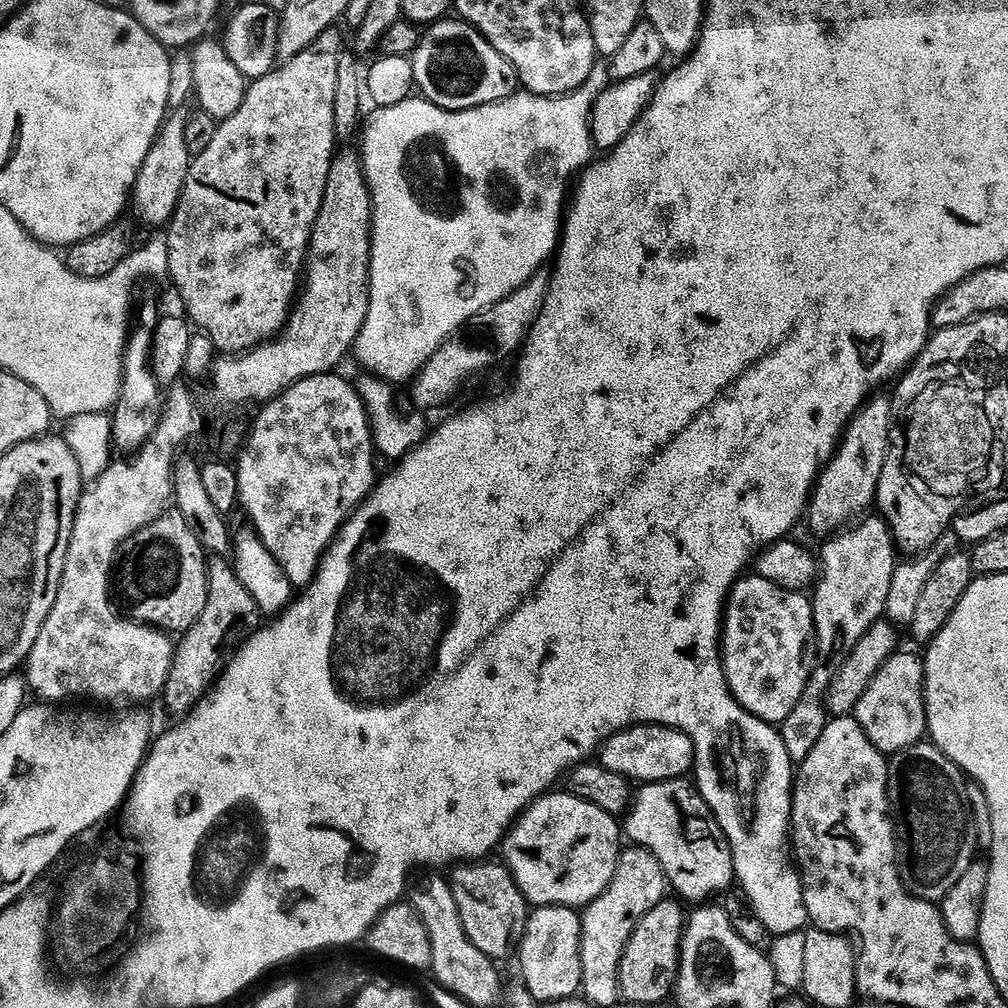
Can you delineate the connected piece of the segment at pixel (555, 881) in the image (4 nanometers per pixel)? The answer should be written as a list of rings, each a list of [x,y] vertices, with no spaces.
[[[549,791],[537,796],[522,815],[515,821],[510,832],[512,849],[508,852],[507,867],[512,873],[525,901],[532,906],[559,906],[562,908],[583,909],[604,893],[612,874],[617,867],[616,851],[620,848],[622,828],[611,816],[608,808],[600,808],[583,795],[571,796],[568,792]]]

